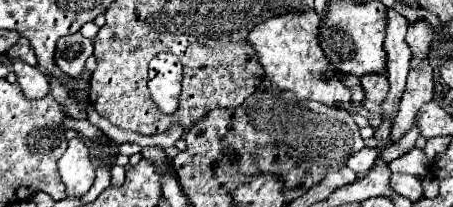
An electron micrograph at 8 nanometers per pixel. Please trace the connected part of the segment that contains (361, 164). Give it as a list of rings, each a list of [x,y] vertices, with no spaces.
[[[364,147],[364,149],[358,151],[354,157],[348,159],[348,167],[350,167],[354,173],[366,173],[366,171],[374,165],[376,155],[378,155],[376,149],[368,149],[368,147]]]

